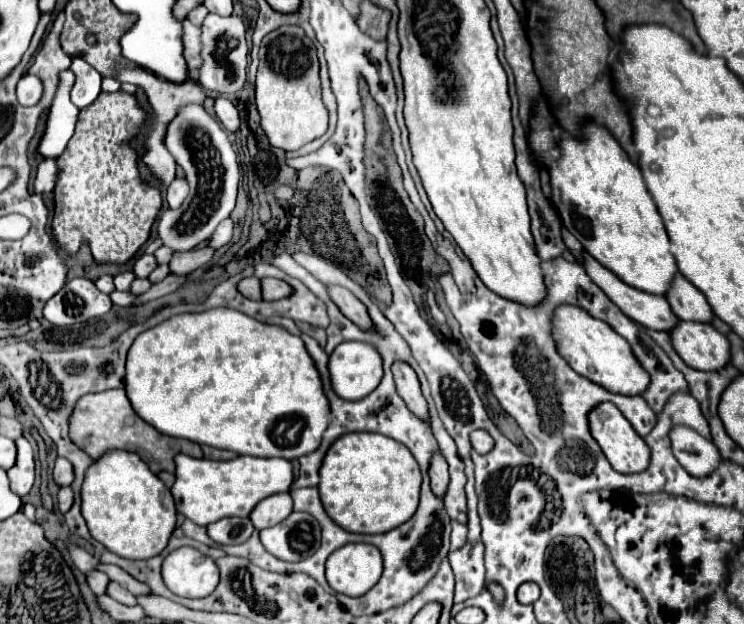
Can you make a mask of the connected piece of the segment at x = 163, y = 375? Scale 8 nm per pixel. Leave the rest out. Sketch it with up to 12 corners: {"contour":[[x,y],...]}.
{"contour":[[235,309],[181,313],[127,353],[159,433],[237,455],[317,449],[303,341]]}

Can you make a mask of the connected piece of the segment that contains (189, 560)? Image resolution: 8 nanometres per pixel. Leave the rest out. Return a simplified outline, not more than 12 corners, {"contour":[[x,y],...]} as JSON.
{"contour":[[197,549],[165,557],[161,577],[171,593],[213,593],[219,569]]}

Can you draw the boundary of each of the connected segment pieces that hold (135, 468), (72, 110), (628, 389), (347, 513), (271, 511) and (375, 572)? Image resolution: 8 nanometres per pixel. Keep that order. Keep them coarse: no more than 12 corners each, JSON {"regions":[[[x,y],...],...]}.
{"regions":[[[137,453],[87,469],[81,513],[123,559],[159,555],[171,491]],[[59,73],[59,85],[37,147],[59,159],[73,135],[79,109],[69,99],[75,75]],[[577,305],[555,309],[551,337],[571,369],[611,393],[649,375],[629,343]],[[347,433],[319,495],[351,533],[385,533],[419,505],[407,447]],[[289,493],[259,501],[249,519],[257,531],[293,511]],[[347,543],[327,559],[335,593],[359,597],[381,577],[375,545]]]}

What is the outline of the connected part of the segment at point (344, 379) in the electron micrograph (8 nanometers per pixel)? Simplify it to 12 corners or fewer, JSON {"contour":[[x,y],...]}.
{"contour":[[341,343],[329,357],[339,397],[359,401],[383,377],[369,343]]}

